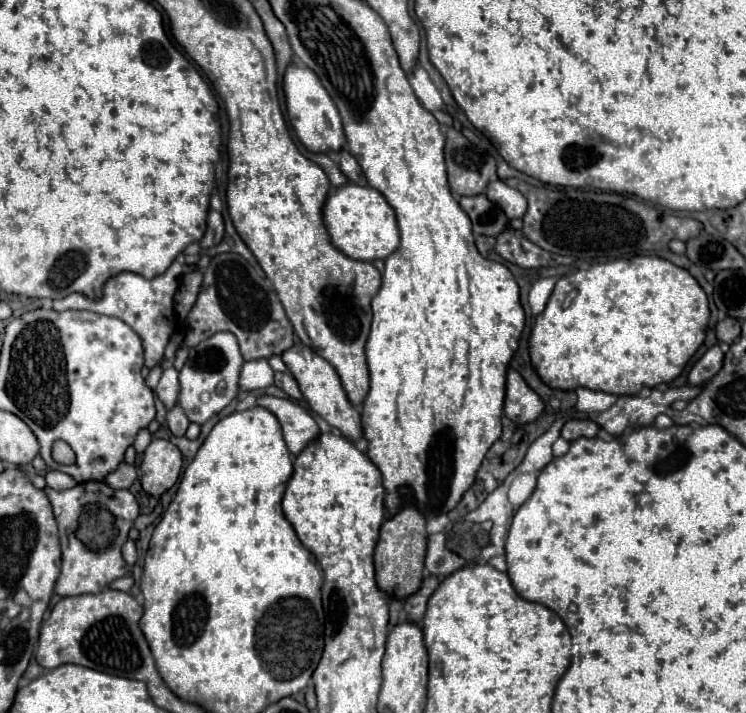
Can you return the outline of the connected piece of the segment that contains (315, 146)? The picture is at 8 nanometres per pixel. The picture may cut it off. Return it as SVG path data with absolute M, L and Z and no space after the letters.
M291 64L285 72L283 90L287 96L289 122L295 128L295 134L303 142L303 146L315 154L341 152L345 146L345 132L343 132L343 124L341 124L341 116L339 116L333 100L329 98L327 90L319 82L317 74L305 66Z

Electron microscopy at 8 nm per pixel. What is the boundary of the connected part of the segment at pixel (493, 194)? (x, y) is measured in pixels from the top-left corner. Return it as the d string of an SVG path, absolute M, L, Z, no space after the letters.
M495 180L487 186L487 198L491 198L491 202L495 202L495 206L499 206L509 220L523 218L523 214L527 212L527 200L523 198L523 194L515 188L509 188L503 180Z

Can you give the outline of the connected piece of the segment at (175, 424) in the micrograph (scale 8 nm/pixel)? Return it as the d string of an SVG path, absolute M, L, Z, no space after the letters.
M175 406L173 410L169 410L167 414L167 424L169 424L169 430L173 436L185 436L187 432L187 426L189 426L189 420L187 416L183 414L183 410L179 406Z

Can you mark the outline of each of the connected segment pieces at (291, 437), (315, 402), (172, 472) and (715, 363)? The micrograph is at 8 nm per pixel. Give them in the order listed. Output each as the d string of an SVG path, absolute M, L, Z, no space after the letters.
M259 396L257 406L267 408L275 418L279 420L283 428L283 438L291 454L299 454L307 442L317 438L319 426L315 424L313 416L305 410L303 404L291 402L289 398L277 398L277 396Z
M295 344L291 350L287 350L283 356L283 362L289 366L291 374L295 376L303 398L307 400L309 408L319 414L329 426L337 428L345 438L349 438L351 442L357 442L359 438L363 438L363 428L361 428L361 416L357 412L357 408L347 400L347 394L341 386L341 380L335 372L335 368L323 360L321 356L317 356L311 348L303 346L303 344Z
M153 438L143 452L139 470L141 486L151 496L163 496L175 486L183 468L183 456L175 444L169 440Z
M719 344L711 346L701 356L701 360L697 360L695 366L691 368L691 372L689 372L689 384L699 384L699 382L711 380L723 368L723 358L725 358L725 354L719 348Z

